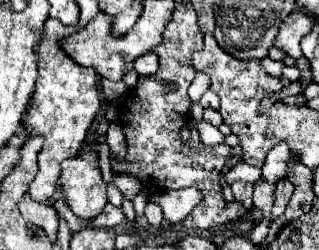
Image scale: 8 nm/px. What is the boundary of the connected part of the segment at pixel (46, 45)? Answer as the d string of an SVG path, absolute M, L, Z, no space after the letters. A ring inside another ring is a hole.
M48 18L44 27L44 34L40 38L38 46L38 80L36 90L32 94L32 108L24 120L28 126L28 134L44 136L44 146L38 154L38 174L30 184L30 196L32 200L50 200L54 196L54 190L58 186L60 178L60 162L76 156L80 150L80 144L86 138L86 132L100 110L100 80L102 76L96 72L96 68L86 68L74 62L60 46L66 33L62 32L62 26L55 18Z

